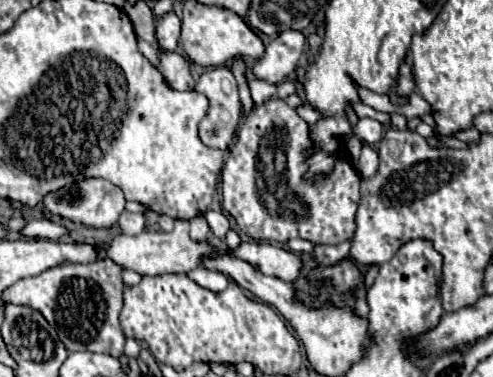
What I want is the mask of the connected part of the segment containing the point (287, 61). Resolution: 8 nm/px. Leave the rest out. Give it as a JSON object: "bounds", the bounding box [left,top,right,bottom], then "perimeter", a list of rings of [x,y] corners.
{"bounds":[252,29,304,85],"perimeter":[[[288,29],[286,33],[280,33],[264,51],[264,57],[256,59],[252,65],[252,73],[256,79],[266,81],[270,85],[278,85],[286,81],[302,55],[304,49],[304,35],[300,31]]]}

